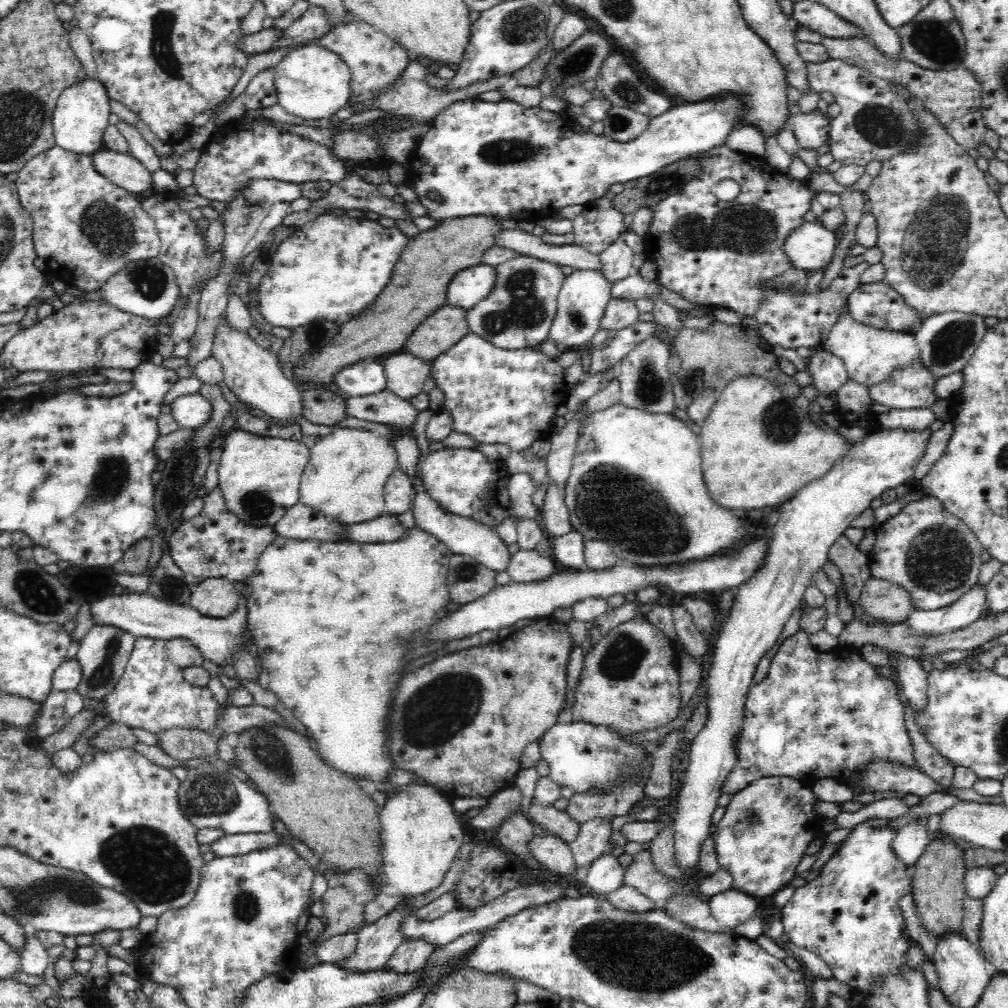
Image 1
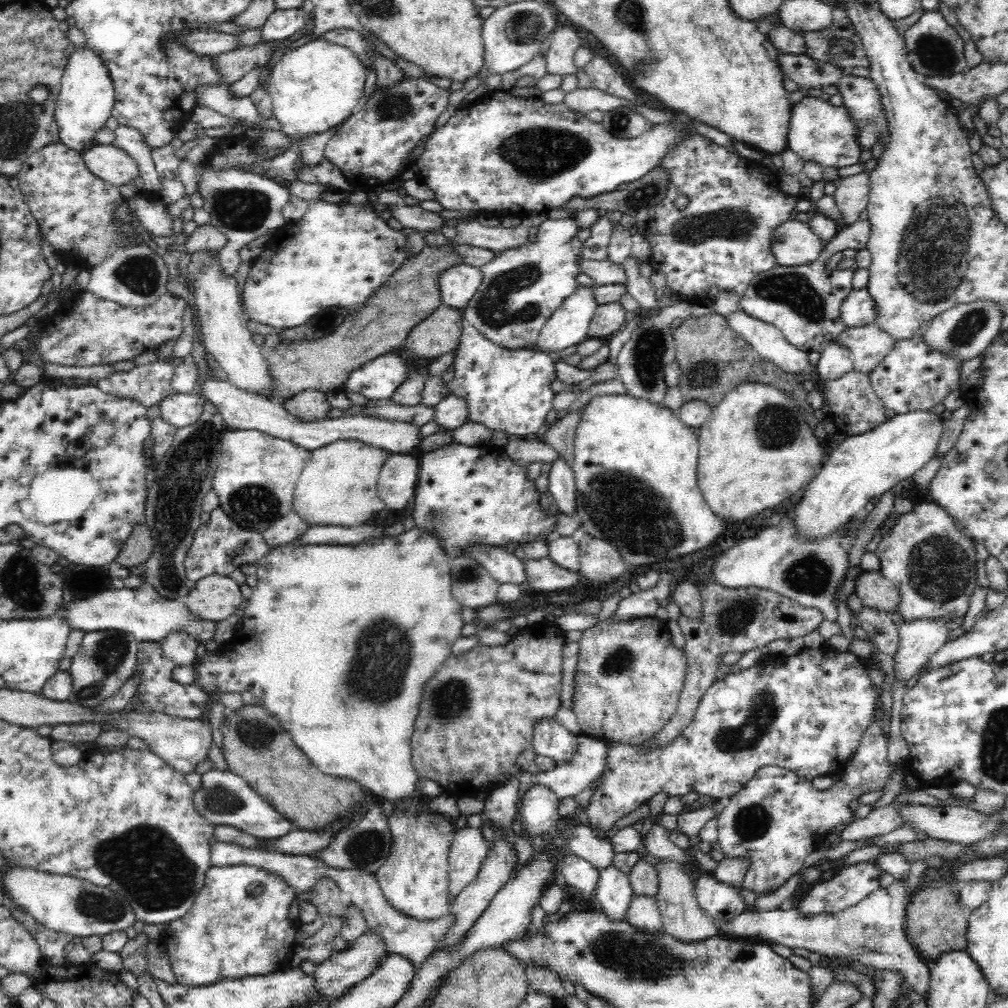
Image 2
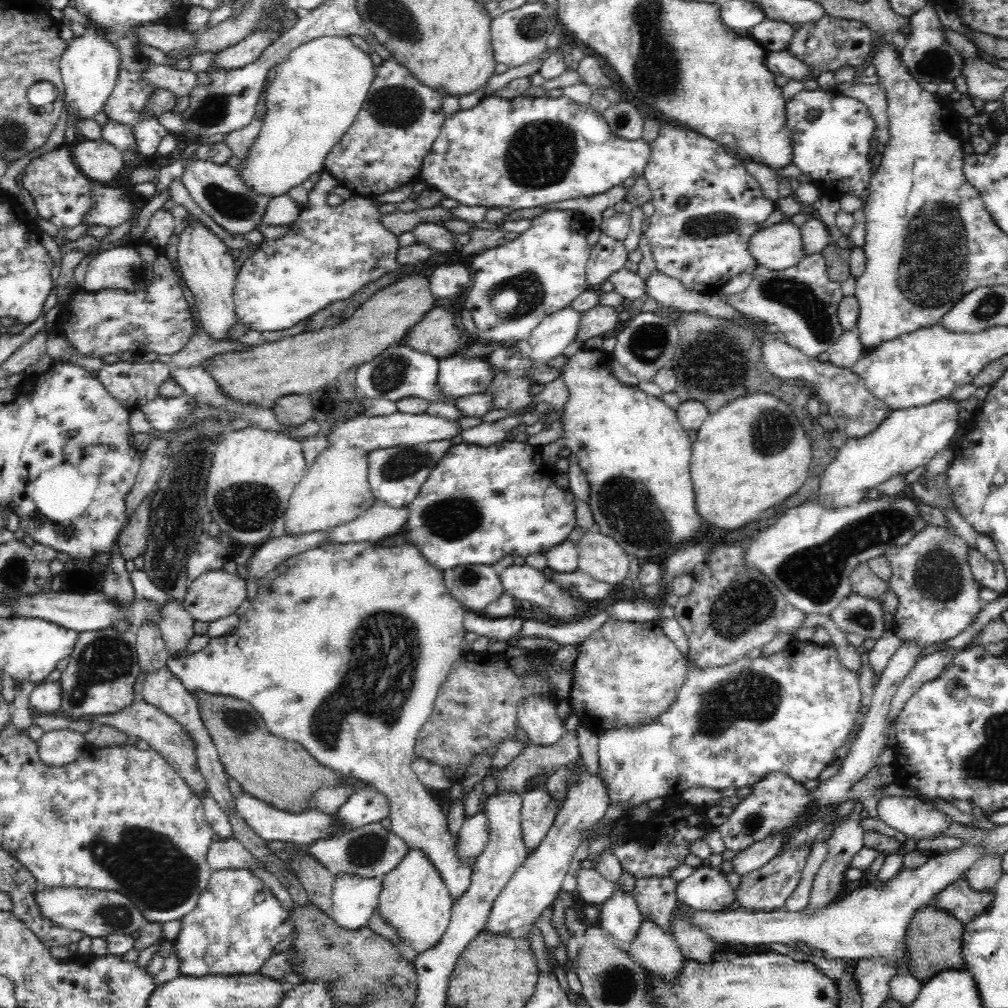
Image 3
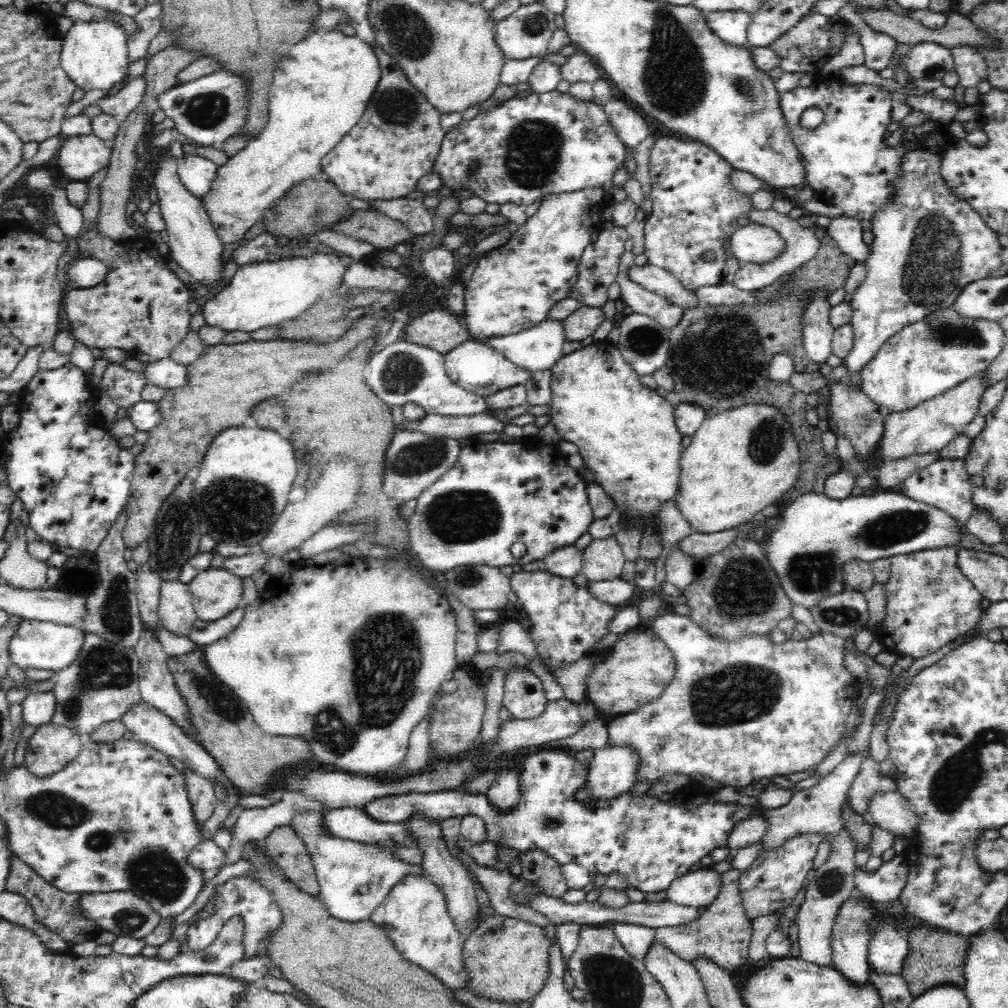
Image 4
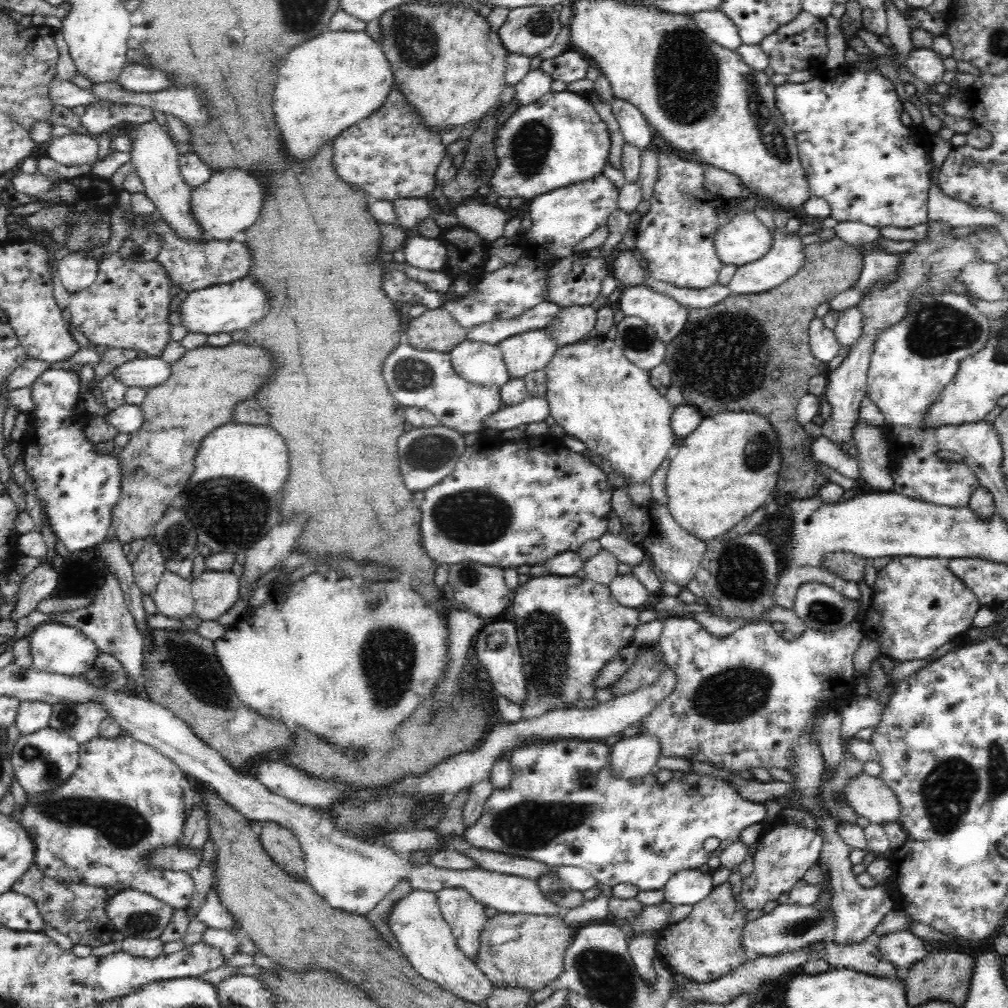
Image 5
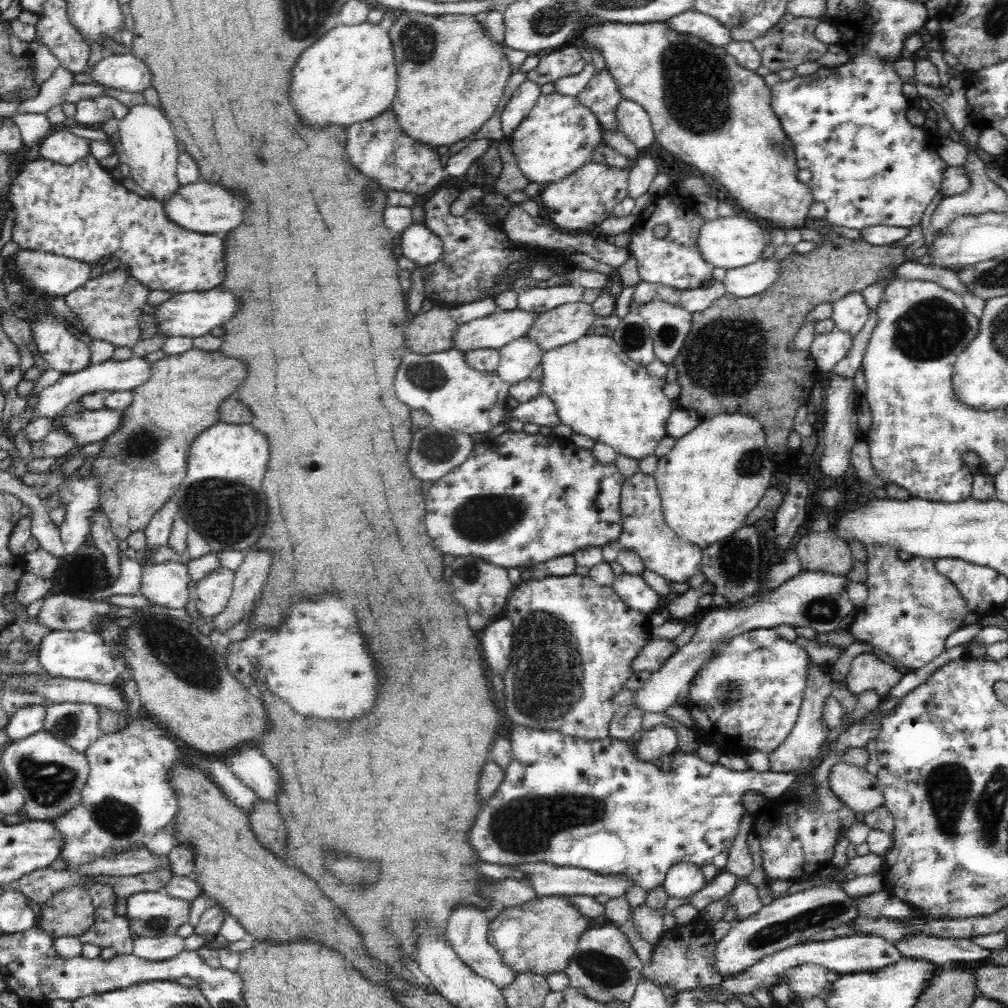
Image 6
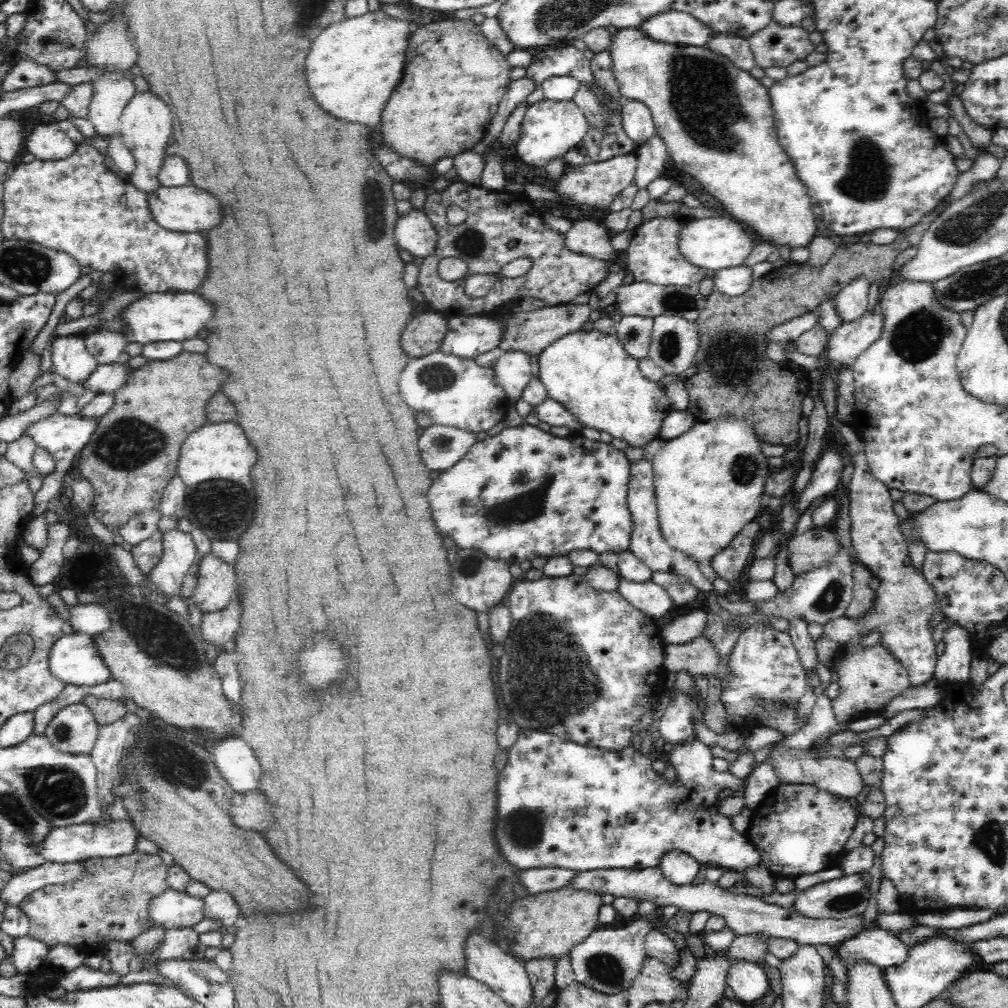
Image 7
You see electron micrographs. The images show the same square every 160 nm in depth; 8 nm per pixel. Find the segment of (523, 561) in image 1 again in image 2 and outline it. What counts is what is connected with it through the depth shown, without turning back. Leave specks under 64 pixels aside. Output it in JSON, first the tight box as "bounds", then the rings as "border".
{"bounds":[524,556,582,594],"border":[[[547,556],[542,558],[525,558],[524,575],[526,582],[538,591],[544,591],[548,594],[570,586],[582,584],[580,572],[570,572],[560,568],[552,559]]]}

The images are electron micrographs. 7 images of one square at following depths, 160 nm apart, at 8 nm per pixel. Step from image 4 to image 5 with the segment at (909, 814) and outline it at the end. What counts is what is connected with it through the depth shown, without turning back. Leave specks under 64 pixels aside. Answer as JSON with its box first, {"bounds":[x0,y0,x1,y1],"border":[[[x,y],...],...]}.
{"bounds":[845,772,900,825],"border":[[[864,772],[849,780],[845,799],[858,816],[872,823],[887,825],[900,820],[900,801],[880,776],[872,777]]]}

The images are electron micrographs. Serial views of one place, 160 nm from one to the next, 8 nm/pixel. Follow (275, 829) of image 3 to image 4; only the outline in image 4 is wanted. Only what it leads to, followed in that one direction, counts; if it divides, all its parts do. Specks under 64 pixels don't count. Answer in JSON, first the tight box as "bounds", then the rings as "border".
{"bounds":[322,807,414,846],"border":[[[342,807],[330,809],[322,816],[322,827],[334,838],[372,844],[391,841],[395,844],[414,846],[402,823],[378,822],[361,808]]]}

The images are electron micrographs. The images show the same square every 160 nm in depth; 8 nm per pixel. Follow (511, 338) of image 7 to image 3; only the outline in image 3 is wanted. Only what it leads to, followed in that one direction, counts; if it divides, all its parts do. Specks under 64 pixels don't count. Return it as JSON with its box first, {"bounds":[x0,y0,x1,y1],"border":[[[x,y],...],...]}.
{"bounds":[575,305,618,341],"border":[[[598,305],[584,311],[575,340],[585,341],[594,337],[606,336],[618,324],[618,312],[612,306]]]}

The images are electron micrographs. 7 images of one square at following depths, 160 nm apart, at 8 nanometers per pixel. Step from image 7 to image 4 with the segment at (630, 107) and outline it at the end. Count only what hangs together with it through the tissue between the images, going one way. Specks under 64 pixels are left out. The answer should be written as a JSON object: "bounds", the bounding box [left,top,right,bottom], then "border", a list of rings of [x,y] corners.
{"bounds":[602,95,649,150],"border":[[[616,95],[602,107],[618,139],[630,150],[634,150],[649,135],[644,118],[634,109],[628,108],[621,96]]]}

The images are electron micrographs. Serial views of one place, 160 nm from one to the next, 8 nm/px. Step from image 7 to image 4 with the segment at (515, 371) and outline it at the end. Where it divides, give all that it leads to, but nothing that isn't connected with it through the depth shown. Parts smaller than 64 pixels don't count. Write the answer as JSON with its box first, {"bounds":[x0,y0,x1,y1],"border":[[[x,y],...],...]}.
{"bounds":[484,318,566,372],"border":[[[547,318],[536,326],[531,326],[528,330],[523,330],[518,334],[488,338],[484,341],[484,344],[496,349],[518,368],[536,372],[551,369],[556,364],[556,361],[563,357],[562,345],[566,341],[563,320]]]}

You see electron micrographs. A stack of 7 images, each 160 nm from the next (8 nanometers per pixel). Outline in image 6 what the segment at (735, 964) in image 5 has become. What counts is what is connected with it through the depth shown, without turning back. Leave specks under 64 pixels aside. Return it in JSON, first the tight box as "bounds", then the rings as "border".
{"bounds":[641,916,722,990],"border":[[[701,916],[694,918],[686,926],[676,925],[674,928],[663,931],[654,944],[654,964],[650,968],[644,968],[641,978],[649,978],[658,986],[671,986],[676,990],[690,990],[701,986],[710,988],[718,986],[722,980],[721,974],[715,966],[715,950],[719,940],[714,939],[712,925],[707,924]]]}

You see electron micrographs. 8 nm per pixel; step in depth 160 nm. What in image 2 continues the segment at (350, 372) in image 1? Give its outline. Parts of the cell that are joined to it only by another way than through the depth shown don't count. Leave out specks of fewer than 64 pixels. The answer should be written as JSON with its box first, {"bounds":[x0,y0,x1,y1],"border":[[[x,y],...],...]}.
{"bounds":[344,353,413,400],"border":[[[388,353],[358,366],[349,374],[344,387],[350,392],[362,394],[367,399],[384,400],[390,398],[400,386],[400,382],[406,378],[408,368],[413,368],[410,362]]]}

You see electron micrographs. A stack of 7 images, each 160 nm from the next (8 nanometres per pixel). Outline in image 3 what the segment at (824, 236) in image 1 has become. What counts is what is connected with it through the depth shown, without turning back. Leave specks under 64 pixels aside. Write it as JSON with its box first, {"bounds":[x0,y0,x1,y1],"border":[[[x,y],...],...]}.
{"bounds":[749,221,805,270],"border":[[[791,221],[776,223],[757,233],[749,240],[749,251],[758,265],[769,270],[787,270],[798,266],[805,253],[801,228]]]}

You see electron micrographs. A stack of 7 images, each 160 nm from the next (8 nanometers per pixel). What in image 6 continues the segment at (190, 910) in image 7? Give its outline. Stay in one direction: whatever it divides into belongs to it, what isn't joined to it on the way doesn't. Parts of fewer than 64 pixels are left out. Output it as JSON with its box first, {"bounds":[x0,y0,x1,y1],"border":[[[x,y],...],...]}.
{"bounds":[125,890,188,938],"border":[[[166,890],[143,891],[132,894],[127,899],[125,917],[130,932],[135,936],[158,938],[159,936],[174,935],[178,926],[188,920],[188,901],[170,898]]]}

